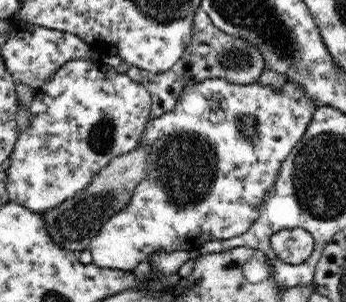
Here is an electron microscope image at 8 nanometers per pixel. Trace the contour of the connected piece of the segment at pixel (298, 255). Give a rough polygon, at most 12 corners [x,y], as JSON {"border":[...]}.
{"border":[[303,228],[270,237],[270,247],[285,264],[299,265],[314,250]]}

